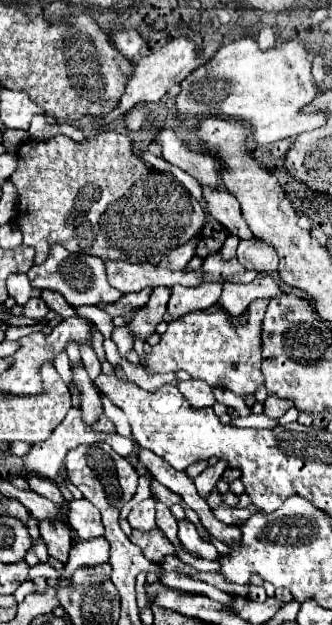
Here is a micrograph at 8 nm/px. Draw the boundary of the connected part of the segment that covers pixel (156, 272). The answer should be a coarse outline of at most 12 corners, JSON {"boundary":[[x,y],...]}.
{"boundary":[[106,262],[108,282],[122,294],[146,286],[200,286],[198,270],[150,262]]}

